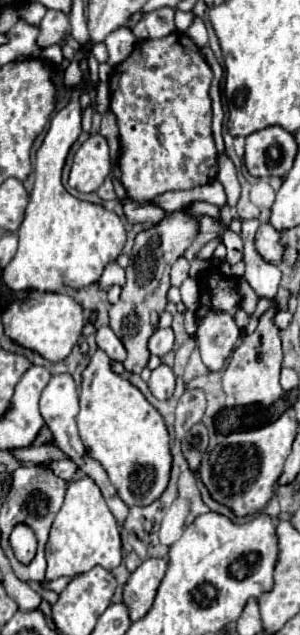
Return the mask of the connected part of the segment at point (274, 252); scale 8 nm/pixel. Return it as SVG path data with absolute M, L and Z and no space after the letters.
M262 223L256 231L256 249L258 253L266 259L266 261L280 261L280 233L276 233L276 229L272 229L270 223Z

